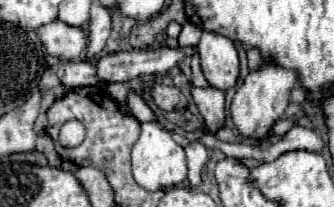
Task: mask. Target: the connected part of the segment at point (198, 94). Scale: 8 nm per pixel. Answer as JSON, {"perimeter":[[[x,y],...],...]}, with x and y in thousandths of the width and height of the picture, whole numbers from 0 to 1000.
{"perimeter":[[[572,411],[572,469],[578,469],[590,527],[602,536],[608,575],[620,594],[620,623],[632,643],[650,633],[650,614],[674,604],[674,536],[668,536],[674,469],[668,469],[662,430]]]}

